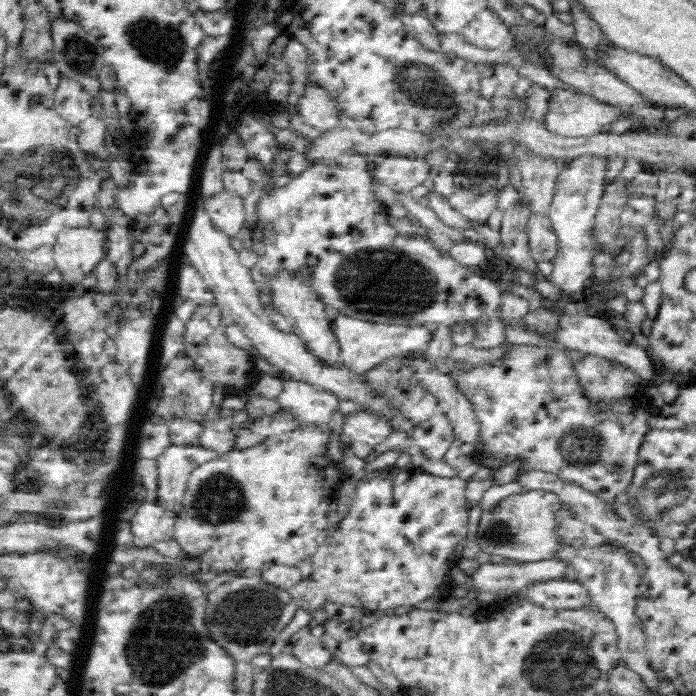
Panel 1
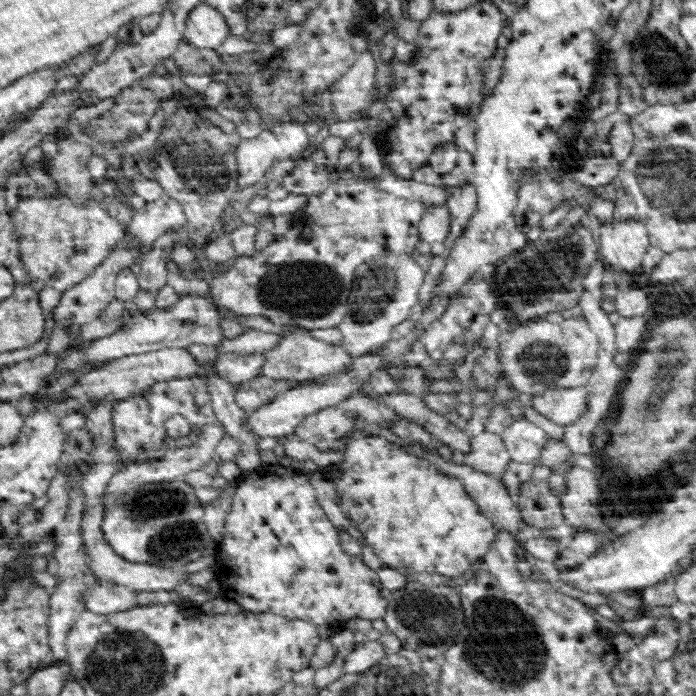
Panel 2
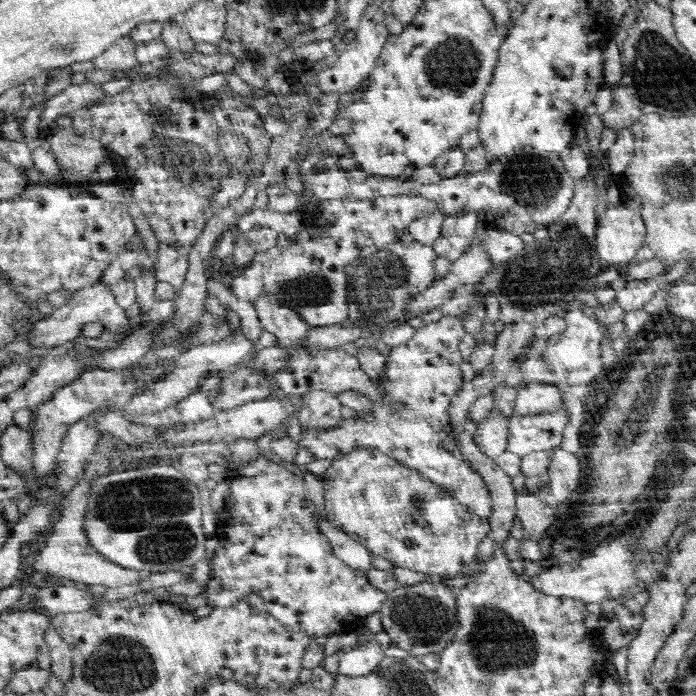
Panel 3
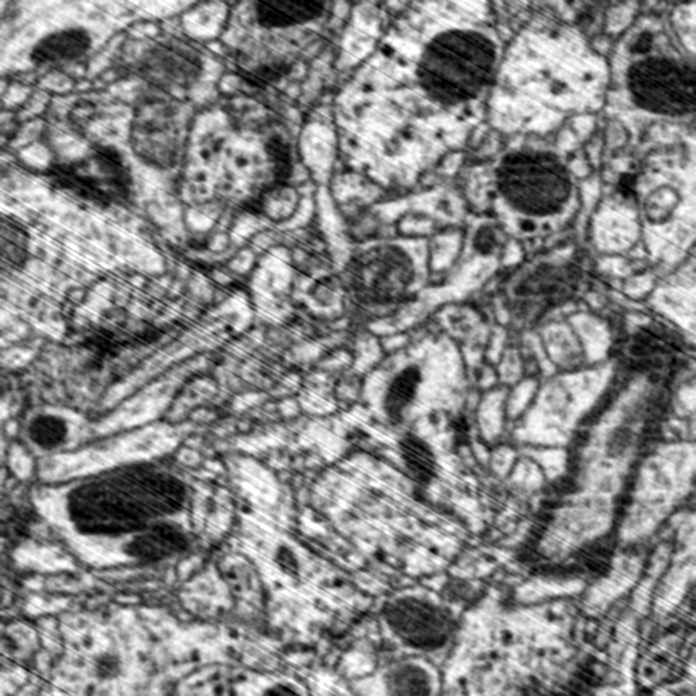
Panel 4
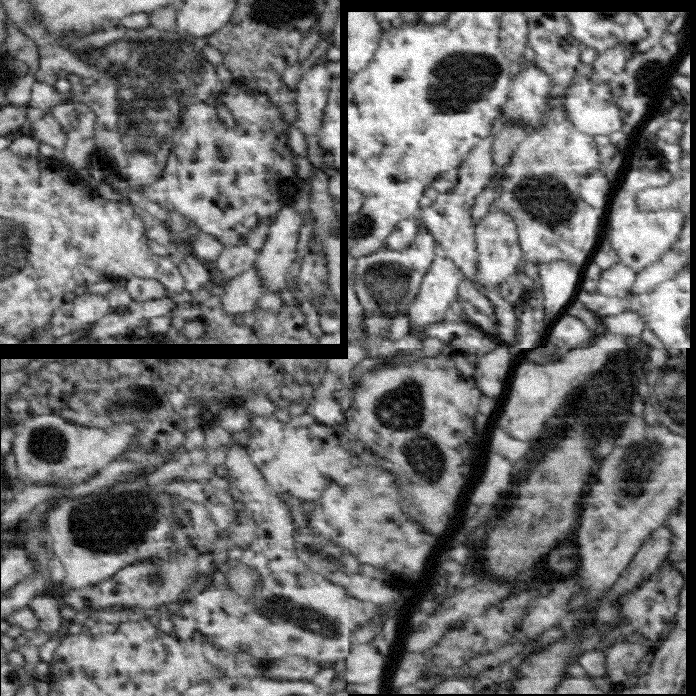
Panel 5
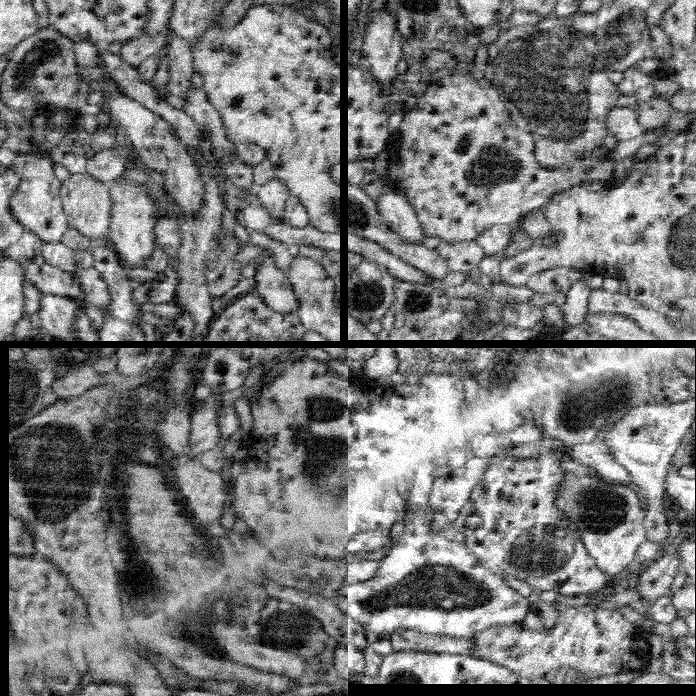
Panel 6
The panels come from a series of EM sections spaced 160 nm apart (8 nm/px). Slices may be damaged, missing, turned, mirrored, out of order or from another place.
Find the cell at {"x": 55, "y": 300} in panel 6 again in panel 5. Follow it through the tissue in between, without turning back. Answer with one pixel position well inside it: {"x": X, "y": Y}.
{"x": 526, "y": 396}

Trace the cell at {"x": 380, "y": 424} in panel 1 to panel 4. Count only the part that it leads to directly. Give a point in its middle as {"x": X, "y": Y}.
{"x": 318, "y": 398}

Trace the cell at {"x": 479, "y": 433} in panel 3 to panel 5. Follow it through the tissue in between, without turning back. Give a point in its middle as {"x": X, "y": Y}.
{"x": 564, "y": 290}

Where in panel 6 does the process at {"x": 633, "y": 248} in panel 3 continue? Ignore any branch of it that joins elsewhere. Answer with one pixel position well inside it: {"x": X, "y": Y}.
{"x": 87, "y": 204}

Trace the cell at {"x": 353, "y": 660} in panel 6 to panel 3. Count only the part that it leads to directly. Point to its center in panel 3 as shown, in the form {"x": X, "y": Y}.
{"x": 365, "y": 658}

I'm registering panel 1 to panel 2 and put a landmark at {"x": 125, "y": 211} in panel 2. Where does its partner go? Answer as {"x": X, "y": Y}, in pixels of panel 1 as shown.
{"x": 563, "y": 209}

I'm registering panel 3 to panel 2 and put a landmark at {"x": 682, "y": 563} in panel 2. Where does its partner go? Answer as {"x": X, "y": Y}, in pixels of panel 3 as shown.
{"x": 682, "y": 563}

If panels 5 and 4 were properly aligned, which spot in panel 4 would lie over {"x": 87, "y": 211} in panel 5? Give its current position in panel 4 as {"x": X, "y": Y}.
{"x": 91, "y": 213}

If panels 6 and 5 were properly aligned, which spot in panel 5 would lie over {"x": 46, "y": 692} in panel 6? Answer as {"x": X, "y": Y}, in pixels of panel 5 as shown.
{"x": 632, "y": 685}

